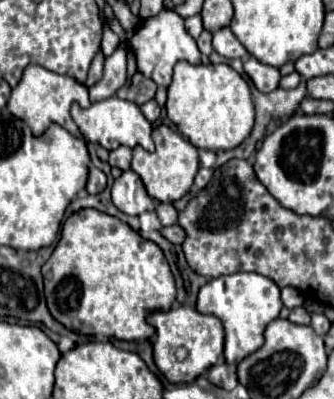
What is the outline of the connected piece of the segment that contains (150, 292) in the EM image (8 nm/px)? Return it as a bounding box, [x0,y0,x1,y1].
[42,209,176,341]

